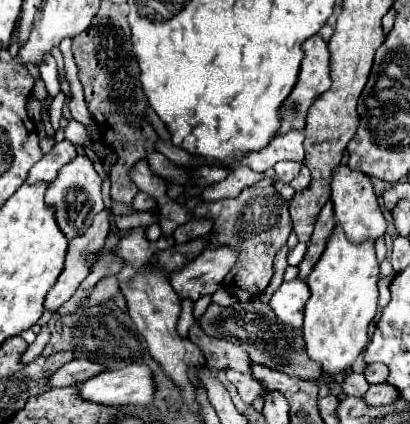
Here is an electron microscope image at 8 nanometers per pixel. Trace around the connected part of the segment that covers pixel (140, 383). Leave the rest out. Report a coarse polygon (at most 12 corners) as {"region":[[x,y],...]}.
{"region":[[133,363],[81,383],[87,401],[147,407],[153,371]]}

